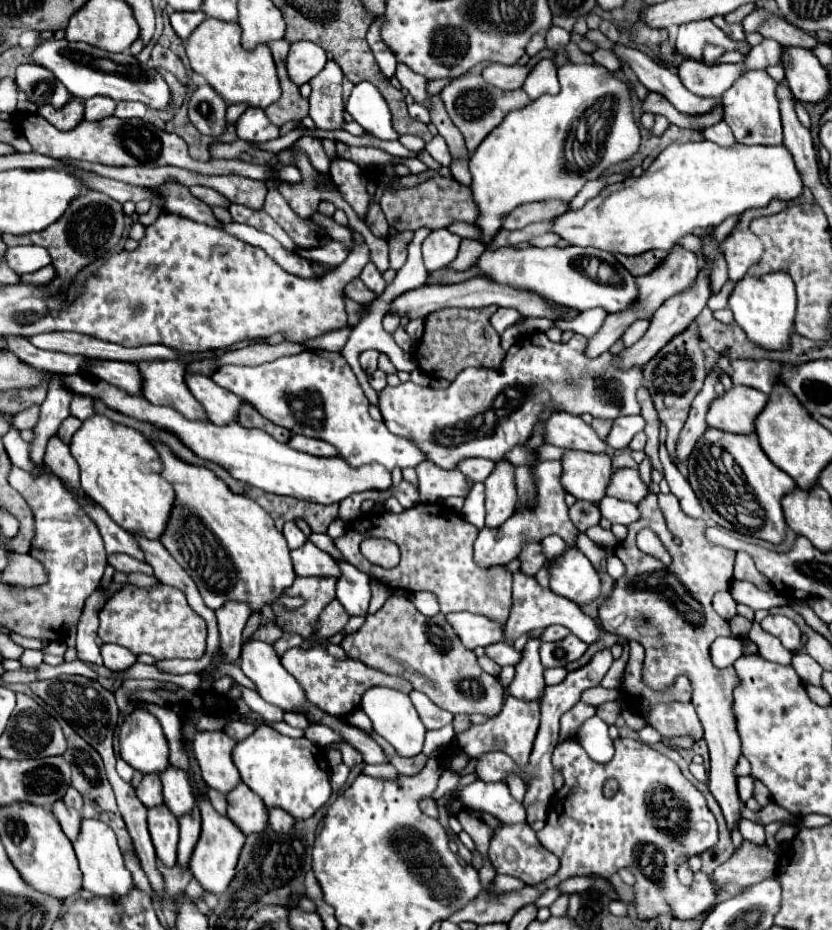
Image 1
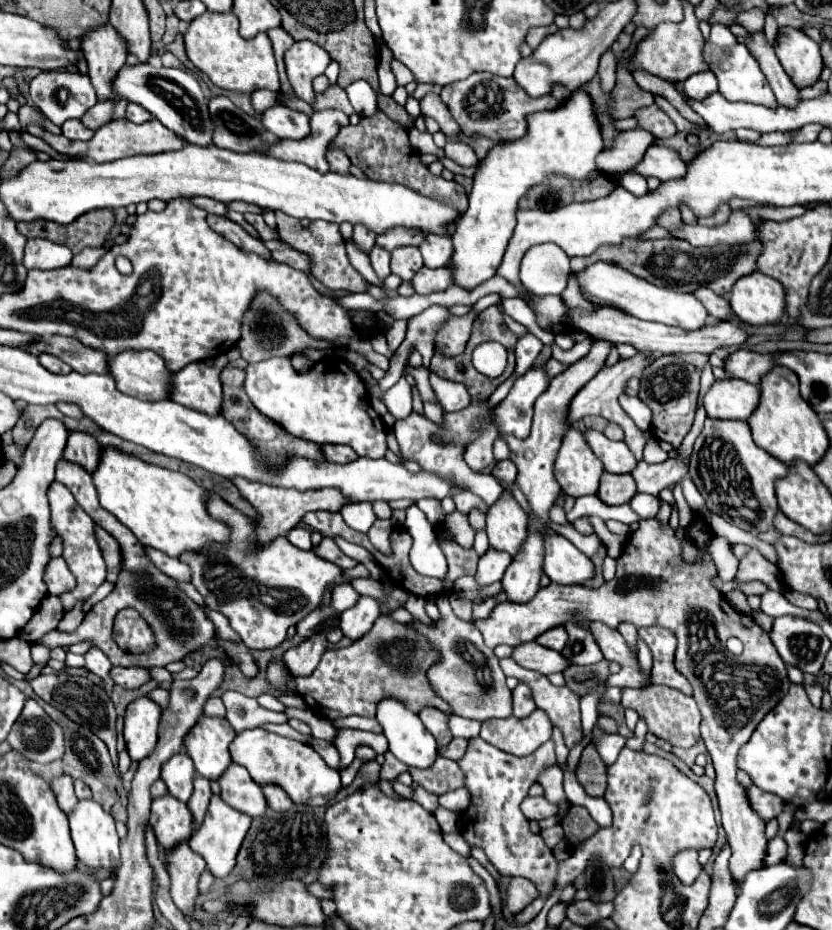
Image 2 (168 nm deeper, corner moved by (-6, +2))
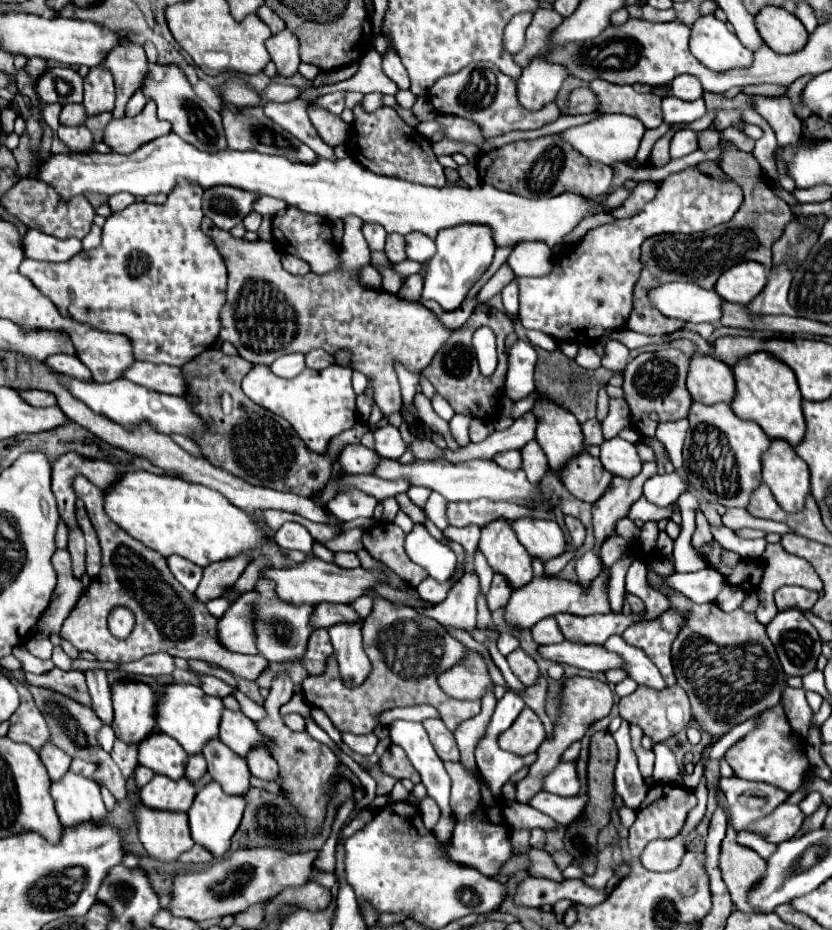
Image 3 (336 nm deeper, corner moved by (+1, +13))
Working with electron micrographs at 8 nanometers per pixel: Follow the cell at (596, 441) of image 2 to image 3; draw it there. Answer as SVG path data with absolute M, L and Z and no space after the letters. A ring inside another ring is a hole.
M615 436L601 444L601 464L613 476L631 480L631 478L639 476L643 460L639 458L635 444Z

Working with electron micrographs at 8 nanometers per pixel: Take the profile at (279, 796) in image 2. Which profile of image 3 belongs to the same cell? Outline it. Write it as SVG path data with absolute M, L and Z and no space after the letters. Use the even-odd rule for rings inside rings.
M253 748L253 752L249 752L249 756L245 760L247 760L247 766L253 776L263 778L263 780L277 780L279 778L277 776L279 766L267 748Z

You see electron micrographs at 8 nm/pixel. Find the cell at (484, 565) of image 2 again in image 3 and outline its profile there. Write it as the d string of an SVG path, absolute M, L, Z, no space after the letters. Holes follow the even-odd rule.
M465 574L449 592L443 604L429 610L417 608L417 612L431 616L445 628L455 628L463 632L475 630L475 598L479 594L477 574Z

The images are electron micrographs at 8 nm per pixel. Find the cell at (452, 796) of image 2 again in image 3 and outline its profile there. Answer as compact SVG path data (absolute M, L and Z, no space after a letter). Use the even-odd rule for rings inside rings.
M397 720L389 726L389 736L393 740L393 744L399 744L407 758L411 760L413 768L421 774L421 784L427 788L427 794L439 804L441 808L441 818L437 822L437 826L433 828L433 834L437 836L439 842L447 842L451 832L453 832L453 812L449 812L449 790L451 790L451 780L449 780L449 774L445 772L445 766L443 766L443 760L435 754L433 750L433 744L429 742L429 736L423 728L421 722L403 722L403 720Z

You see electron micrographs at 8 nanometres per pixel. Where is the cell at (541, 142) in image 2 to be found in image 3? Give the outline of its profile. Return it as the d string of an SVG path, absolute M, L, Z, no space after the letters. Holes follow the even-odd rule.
M461 224L461 226L445 228L443 232L437 234L435 246L437 252L429 260L427 276L423 284L423 296L419 302L435 300L445 312L453 312L461 306L473 284L487 272L487 268L493 262L493 254L497 246L493 242L491 230L487 226L477 226L477 224Z

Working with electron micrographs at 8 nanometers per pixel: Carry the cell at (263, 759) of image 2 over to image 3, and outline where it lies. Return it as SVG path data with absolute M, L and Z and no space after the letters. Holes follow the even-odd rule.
M223 708L221 714L221 724L219 724L219 738L239 756L247 756L247 752L257 746L263 744L267 746L265 738L259 734L257 726L253 720L249 720L243 712L233 712Z

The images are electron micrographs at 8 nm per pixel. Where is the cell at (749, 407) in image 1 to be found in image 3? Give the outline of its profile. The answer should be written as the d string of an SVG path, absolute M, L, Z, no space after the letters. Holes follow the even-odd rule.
M695 354L689 360L687 390L695 402L731 402L735 394L733 370L711 354Z

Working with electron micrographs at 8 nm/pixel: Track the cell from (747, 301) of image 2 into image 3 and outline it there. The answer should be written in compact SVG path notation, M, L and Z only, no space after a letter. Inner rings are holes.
M747 260L723 272L715 284L715 292L727 302L747 306L763 290L765 282L767 282L765 266Z

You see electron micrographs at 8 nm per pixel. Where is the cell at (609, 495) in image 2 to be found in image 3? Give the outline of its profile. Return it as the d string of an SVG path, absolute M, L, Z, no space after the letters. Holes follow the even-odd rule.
M587 450L581 452L577 460L569 460L565 472L557 472L557 476L575 498L591 504L601 498L613 480L613 474L605 472L599 458L591 456Z

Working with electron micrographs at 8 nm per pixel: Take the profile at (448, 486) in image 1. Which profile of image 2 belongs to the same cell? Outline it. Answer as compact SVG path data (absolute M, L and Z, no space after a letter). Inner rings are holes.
M456 491L456 495L452 495L452 499L456 503L456 509L462 513L468 513L472 507L480 507L482 511L488 511L488 505L470 491Z

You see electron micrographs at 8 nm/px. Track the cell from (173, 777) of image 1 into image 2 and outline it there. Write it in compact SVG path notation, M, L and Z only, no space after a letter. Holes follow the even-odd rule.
M178 753L174 755L170 761L166 761L162 765L162 781L168 787L168 793L180 801L188 801L194 787L194 767L192 767L192 759L188 759L186 753Z

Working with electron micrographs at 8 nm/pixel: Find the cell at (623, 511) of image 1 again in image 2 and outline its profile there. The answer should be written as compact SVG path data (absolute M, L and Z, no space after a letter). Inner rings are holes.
M636 495L632 501L630 501L630 507L632 511L640 517L640 519L650 519L650 517L656 517L658 513L658 499L654 495Z

